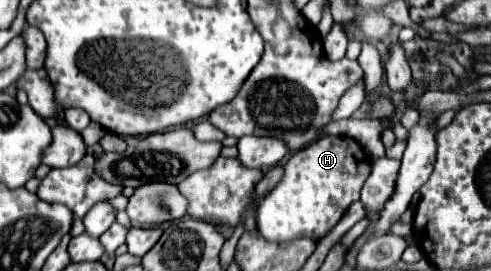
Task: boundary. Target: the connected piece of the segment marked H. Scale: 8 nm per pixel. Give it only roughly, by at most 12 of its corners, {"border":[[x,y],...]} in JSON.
{"border":[[322,136],[256,206],[270,242],[320,240],[360,198],[370,160]]}

